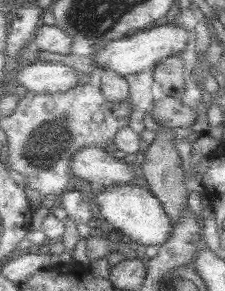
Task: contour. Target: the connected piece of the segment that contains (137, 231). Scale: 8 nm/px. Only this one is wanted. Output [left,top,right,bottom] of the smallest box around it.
[97,185,173,245]

